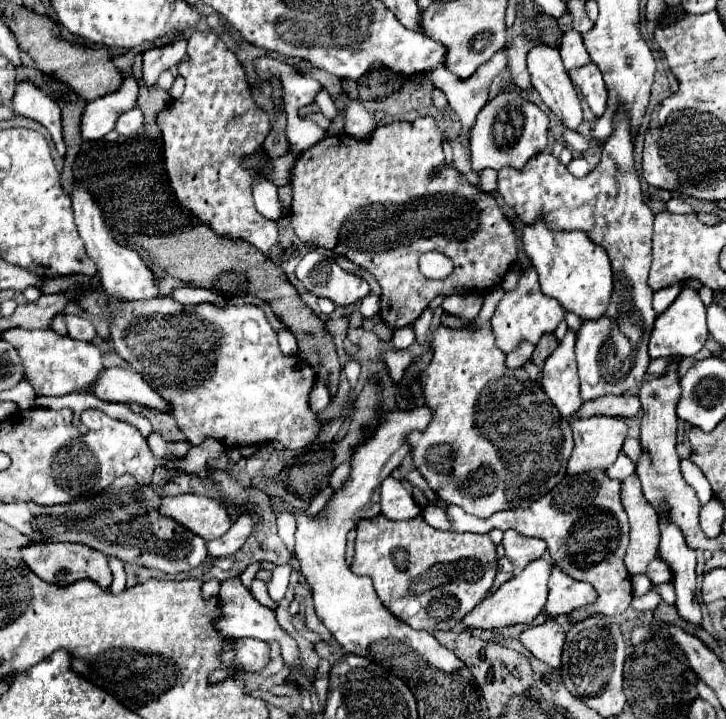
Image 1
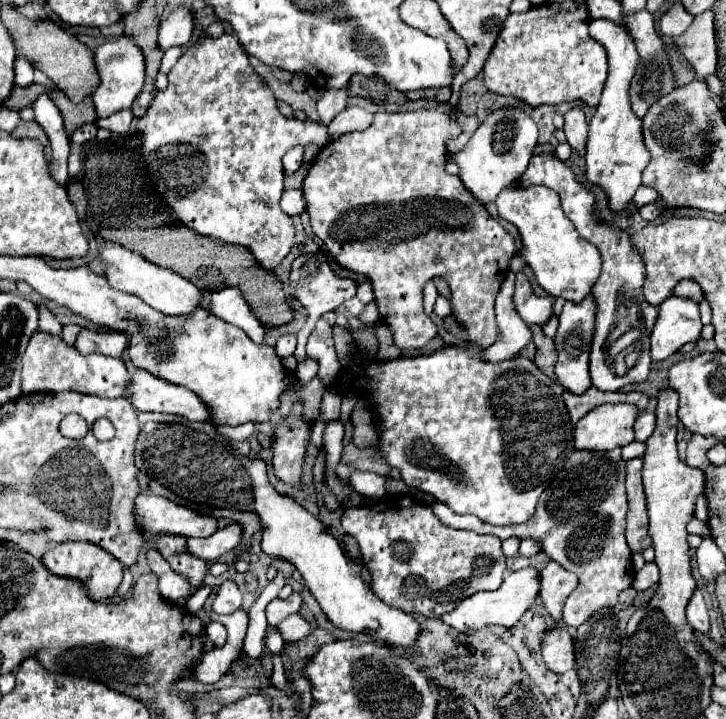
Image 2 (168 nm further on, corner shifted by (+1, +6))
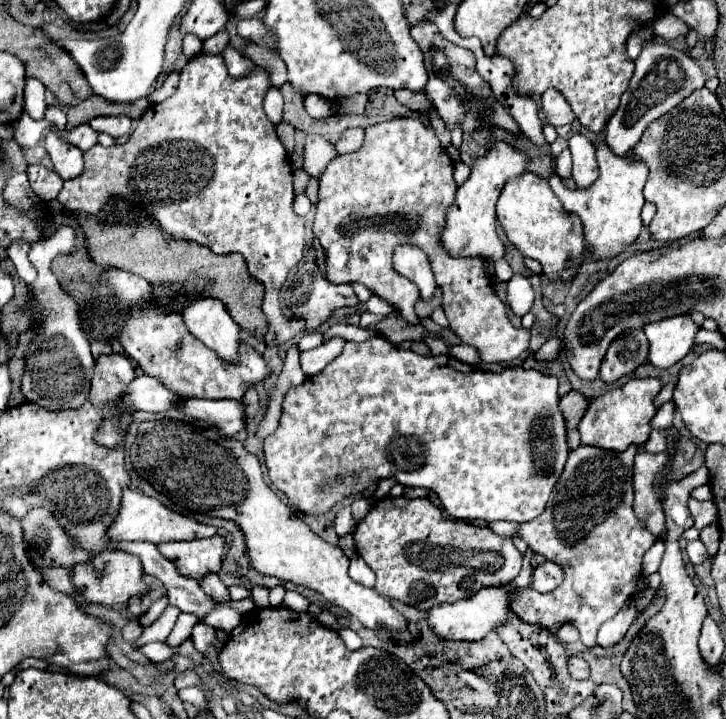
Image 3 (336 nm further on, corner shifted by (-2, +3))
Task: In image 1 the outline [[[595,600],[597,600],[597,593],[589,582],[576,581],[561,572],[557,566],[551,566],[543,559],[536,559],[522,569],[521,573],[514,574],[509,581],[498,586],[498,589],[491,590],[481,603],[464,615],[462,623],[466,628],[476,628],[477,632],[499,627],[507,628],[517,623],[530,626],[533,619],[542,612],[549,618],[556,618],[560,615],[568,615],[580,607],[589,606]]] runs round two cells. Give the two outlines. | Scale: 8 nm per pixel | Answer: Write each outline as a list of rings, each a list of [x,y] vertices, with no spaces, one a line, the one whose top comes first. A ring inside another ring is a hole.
[[[536,559],[529,563],[521,573],[516,573],[510,577],[505,584],[498,586],[498,589],[491,590],[487,597],[481,601],[467,615],[464,615],[462,623],[466,628],[476,628],[477,632],[485,632],[499,627],[507,628],[518,624],[530,626],[533,619],[541,614],[545,607],[548,597],[548,581],[550,579],[552,566]]]
[[[552,566],[548,581],[548,597],[543,613],[549,618],[568,615],[580,607],[589,606],[597,600],[593,586],[586,581],[576,581]]]

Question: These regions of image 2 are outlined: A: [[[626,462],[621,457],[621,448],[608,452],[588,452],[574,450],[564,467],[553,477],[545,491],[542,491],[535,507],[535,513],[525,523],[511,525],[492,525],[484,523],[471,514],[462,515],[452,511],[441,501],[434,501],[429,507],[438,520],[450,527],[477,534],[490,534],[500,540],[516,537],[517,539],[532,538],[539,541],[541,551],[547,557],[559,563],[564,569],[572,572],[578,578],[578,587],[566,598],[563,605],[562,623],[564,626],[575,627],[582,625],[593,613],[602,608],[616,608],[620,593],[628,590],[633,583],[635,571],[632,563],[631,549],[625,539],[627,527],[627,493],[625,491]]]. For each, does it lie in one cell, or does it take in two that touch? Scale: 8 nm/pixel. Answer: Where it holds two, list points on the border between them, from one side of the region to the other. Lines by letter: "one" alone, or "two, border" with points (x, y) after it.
A: one

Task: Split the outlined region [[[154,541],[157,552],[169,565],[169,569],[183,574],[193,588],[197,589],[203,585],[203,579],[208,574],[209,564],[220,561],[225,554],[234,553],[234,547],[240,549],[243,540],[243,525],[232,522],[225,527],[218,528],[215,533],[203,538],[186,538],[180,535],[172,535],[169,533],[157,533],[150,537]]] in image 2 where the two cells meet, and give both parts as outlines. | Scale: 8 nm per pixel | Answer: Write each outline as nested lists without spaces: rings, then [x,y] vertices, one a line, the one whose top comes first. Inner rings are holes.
[[[232,522],[218,528],[215,533],[203,538],[187,538],[188,551],[204,559],[208,564],[220,561],[225,554],[234,553],[234,547],[240,549],[243,540],[243,525]]]
[[[157,533],[150,539],[154,541],[157,552],[167,562],[170,570],[183,574],[195,589],[203,585],[203,579],[209,572],[209,564],[188,551],[186,537]]]

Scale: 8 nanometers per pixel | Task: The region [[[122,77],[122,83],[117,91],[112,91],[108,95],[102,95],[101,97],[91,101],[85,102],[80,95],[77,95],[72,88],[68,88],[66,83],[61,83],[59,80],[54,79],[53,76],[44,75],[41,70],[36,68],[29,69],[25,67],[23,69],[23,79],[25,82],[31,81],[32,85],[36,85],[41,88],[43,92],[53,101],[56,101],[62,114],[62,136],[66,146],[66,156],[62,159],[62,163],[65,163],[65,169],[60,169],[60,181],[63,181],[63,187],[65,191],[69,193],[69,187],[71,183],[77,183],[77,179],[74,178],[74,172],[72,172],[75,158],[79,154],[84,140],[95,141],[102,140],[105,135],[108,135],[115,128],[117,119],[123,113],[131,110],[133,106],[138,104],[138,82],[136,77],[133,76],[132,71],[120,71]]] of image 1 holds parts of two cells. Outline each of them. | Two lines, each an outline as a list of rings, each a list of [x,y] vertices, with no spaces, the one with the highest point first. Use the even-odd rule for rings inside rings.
[[[36,68],[23,69],[23,79],[25,82],[31,81],[32,85],[41,88],[43,92],[53,101],[56,101],[62,114],[62,136],[66,146],[66,156],[62,159],[65,169],[60,169],[60,181],[63,181],[65,191],[69,193],[71,183],[77,183],[72,172],[75,158],[79,154],[84,139],[81,136],[81,118],[86,107],[86,102],[77,95],[72,88],[68,88],[66,83],[61,83],[53,76],[44,75]]]
[[[120,71],[122,83],[117,91],[112,91],[108,95],[86,102],[86,107],[81,118],[81,136],[86,141],[102,140],[115,128],[117,119],[123,113],[131,110],[133,106],[138,104],[138,82],[133,76],[132,71]]]

